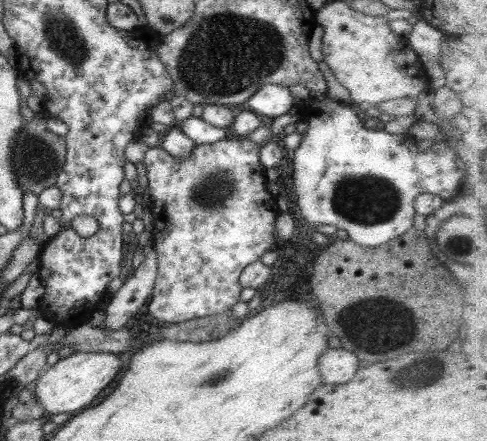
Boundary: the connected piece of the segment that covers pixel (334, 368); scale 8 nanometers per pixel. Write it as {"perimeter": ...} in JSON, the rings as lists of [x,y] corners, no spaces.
{"perimeter":[[[329,347],[318,361],[324,384],[345,384],[353,379],[359,368],[359,358],[344,348],[337,350]]]}

